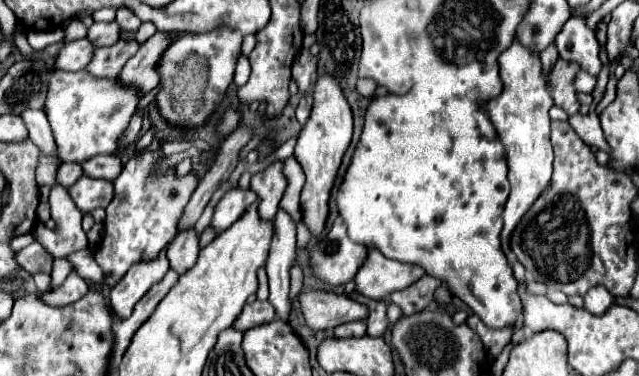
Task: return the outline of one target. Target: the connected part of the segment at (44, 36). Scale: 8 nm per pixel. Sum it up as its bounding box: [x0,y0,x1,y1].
[27,29,65,50]

